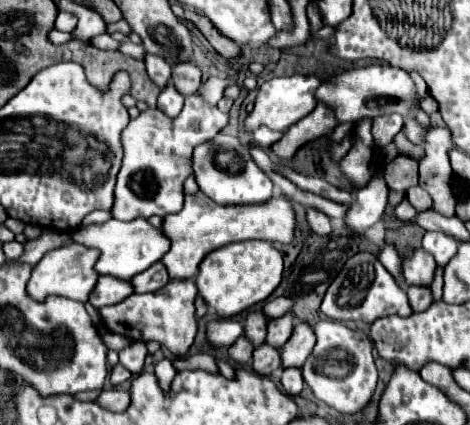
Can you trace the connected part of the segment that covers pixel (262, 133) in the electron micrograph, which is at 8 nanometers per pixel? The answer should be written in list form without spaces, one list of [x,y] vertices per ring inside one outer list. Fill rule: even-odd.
[[[263,125],[259,127],[257,131],[255,131],[253,136],[257,144],[261,145],[262,147],[268,147],[279,141],[284,134],[285,131],[271,131],[268,127]]]

